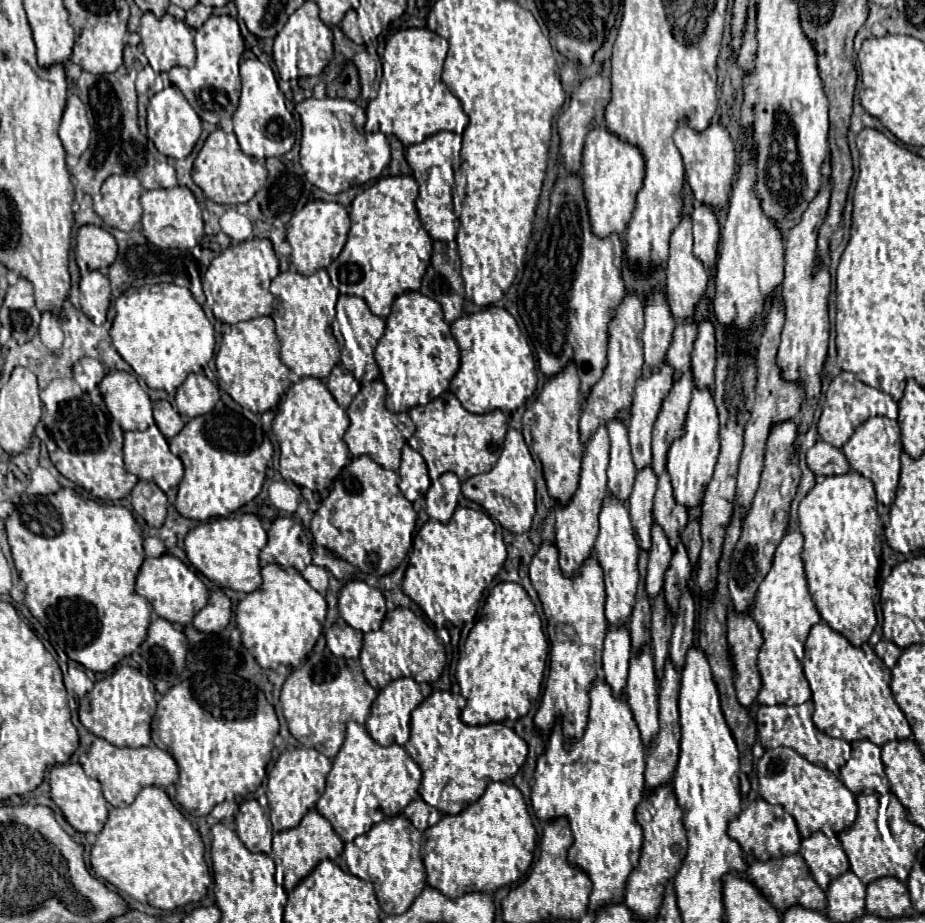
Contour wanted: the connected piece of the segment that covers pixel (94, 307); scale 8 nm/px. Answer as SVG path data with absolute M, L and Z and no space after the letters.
M92 270L80 278L80 308L94 322L104 324L110 306L110 284L108 278Z

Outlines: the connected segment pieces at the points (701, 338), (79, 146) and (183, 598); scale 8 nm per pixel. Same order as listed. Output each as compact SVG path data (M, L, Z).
M702 320L698 326L698 336L694 340L694 350L692 350L692 372L694 372L696 386L712 388L714 364L716 364L714 324L710 320Z
M70 94L66 100L62 124L60 124L60 140L64 144L64 150L70 156L82 156L82 152L88 148L90 142L90 122L86 114L86 106L76 94Z
M162 554L158 558L146 558L144 564L140 566L140 572L136 576L136 592L140 596L144 596L154 612L172 622L172 624L190 624L194 614L200 612L200 608L204 608L204 604L208 604L208 588L204 586L204 582L198 578L198 574L188 568L182 560L178 560L172 554Z

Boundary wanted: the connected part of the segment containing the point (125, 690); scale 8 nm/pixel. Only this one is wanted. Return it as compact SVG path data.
M118 666L106 678L98 680L94 688L80 700L80 722L92 734L116 744L118 748L150 746L150 722L156 712L154 684L132 666Z

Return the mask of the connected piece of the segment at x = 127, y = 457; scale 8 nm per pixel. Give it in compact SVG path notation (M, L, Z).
M156 424L142 432L124 432L124 468L138 476L140 480L156 482L164 492L178 486L180 480L184 478L182 460L170 452L166 438L162 436Z

